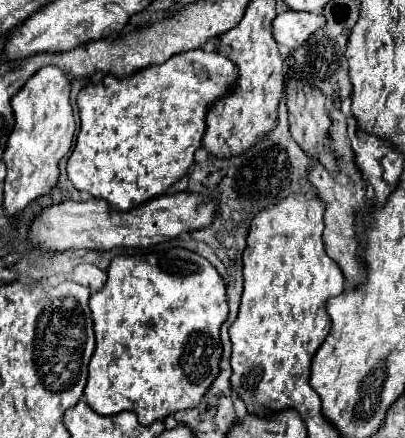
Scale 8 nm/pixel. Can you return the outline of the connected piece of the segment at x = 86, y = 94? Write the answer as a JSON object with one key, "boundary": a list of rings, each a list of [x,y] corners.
{"boundary":[[[196,49],[196,51],[184,51],[184,53],[178,53],[174,57],[170,57],[166,63],[162,65],[152,65],[152,67],[146,67],[134,75],[128,75],[128,77],[112,77],[112,75],[106,75],[102,81],[98,83],[88,83],[80,93],[78,93],[78,111],[80,111],[80,133],[76,137],[76,147],[68,159],[68,165],[66,165],[66,171],[68,171],[68,179],[72,181],[72,185],[78,189],[78,191],[88,191],[92,193],[94,197],[98,199],[106,199],[114,209],[118,211],[130,211],[132,207],[138,207],[140,203],[152,199],[152,197],[160,197],[164,193],[168,193],[168,189],[178,181],[182,179],[188,169],[192,167],[194,163],[194,151],[200,147],[202,143],[202,135],[206,131],[206,113],[208,113],[208,107],[228,95],[234,87],[236,87],[236,81],[238,81],[238,67],[226,59],[224,55],[216,53],[216,51],[202,51],[202,49]]]}

